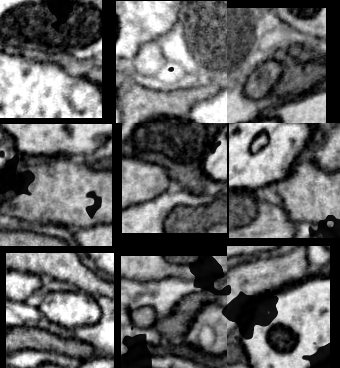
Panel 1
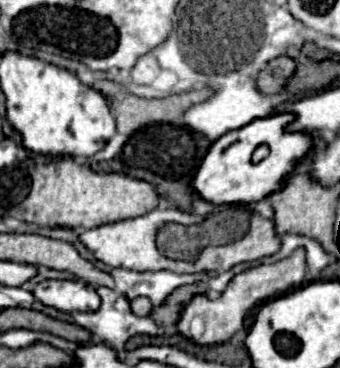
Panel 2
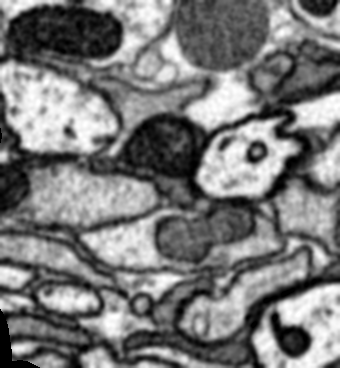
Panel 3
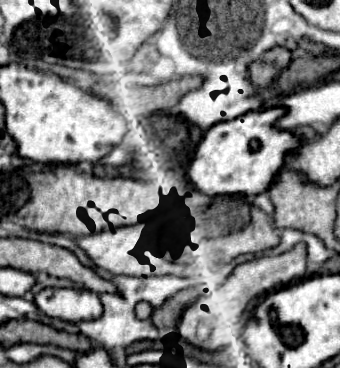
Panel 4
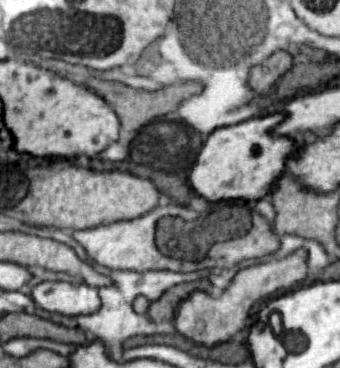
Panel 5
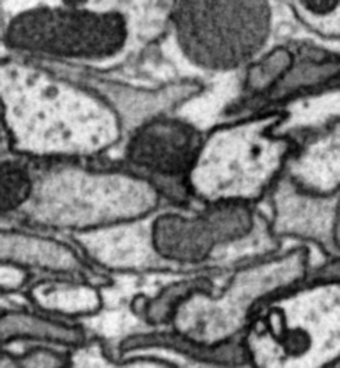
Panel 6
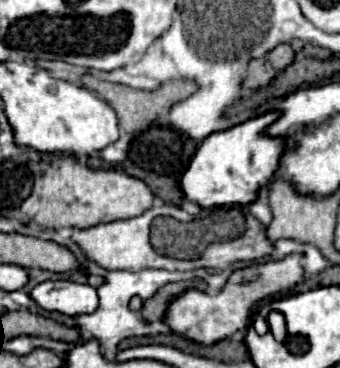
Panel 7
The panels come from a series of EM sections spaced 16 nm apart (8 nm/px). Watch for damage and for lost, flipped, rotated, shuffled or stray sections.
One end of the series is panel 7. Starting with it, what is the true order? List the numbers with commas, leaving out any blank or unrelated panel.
7, 6, 5, 4, 3, 2, 1

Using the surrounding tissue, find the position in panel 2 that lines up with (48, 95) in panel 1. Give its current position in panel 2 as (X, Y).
(63, 99)

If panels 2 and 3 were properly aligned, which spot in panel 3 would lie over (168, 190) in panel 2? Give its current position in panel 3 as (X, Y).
(171, 187)

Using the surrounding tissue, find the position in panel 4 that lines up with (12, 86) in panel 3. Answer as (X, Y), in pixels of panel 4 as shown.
(14, 92)

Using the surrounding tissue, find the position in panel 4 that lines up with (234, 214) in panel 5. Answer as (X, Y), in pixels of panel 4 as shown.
(232, 208)

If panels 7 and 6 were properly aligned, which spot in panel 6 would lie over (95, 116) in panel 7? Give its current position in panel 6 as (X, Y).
(95, 117)

